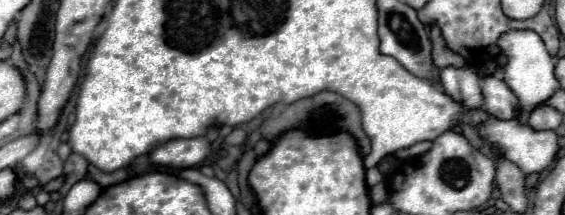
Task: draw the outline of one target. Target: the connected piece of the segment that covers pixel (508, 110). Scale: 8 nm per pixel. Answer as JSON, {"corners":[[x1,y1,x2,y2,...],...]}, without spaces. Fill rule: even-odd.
{"corners":[[494,75,484,77,482,95,484,95,486,111,490,111,494,117,512,119,514,113,520,111,520,105,516,97,512,97,512,91,508,89,508,85,504,85,504,81,500,81]]}

